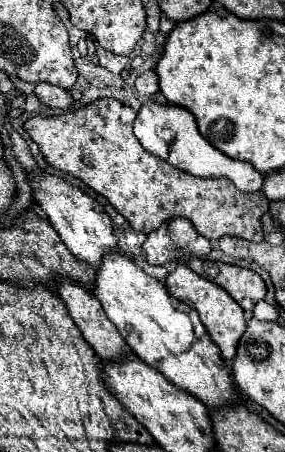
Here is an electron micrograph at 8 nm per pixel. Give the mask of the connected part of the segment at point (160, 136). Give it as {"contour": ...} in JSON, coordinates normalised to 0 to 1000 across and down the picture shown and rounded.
{"contour":[[[516,226],[495,235],[495,243],[481,248],[481,265],[474,265],[474,301],[495,314],[495,323],[530,336],[551,350],[572,350],[572,314],[586,314],[593,323],[593,341],[586,341],[586,358],[656,385],[698,389],[698,394],[768,394],[789,389],[804,394],[846,425],[881,429],[881,425],[909,425],[923,412],[923,385],[909,385],[874,358],[846,358],[846,354],[811,354],[796,350],[782,336],[754,332],[705,296],[698,283],[684,279],[684,261],[663,243],[642,243],[628,235],[600,235],[600,230],[551,230],[551,226]]]}

